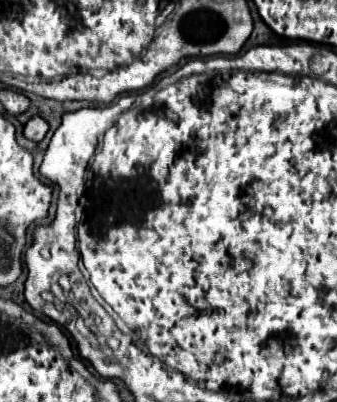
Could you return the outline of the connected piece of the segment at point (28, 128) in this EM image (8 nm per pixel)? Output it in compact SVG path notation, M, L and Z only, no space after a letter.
M33 116L33 118L25 124L23 134L25 134L25 138L29 138L29 140L33 140L33 142L41 142L47 130L49 130L47 122L45 122L43 118L39 118L39 116Z

